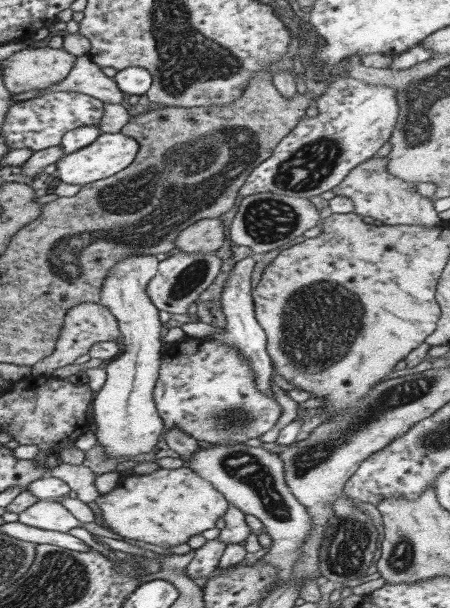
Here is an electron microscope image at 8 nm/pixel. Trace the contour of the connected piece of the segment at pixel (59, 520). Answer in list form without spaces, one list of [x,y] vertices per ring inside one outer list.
[[[56,500],[34,502],[17,514],[17,521],[32,528],[61,533],[67,533],[76,526],[84,526]]]

